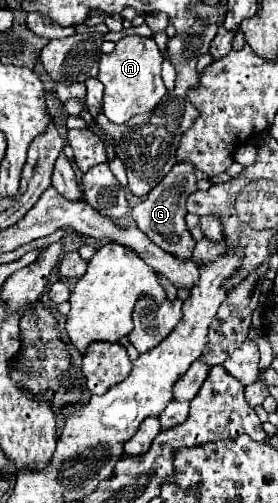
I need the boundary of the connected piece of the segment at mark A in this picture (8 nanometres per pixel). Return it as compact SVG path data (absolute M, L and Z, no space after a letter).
M125 36L121 42L117 42L111 54L101 54L99 80L105 84L103 114L111 122L123 124L135 114L151 112L163 98L163 94L167 94L167 88L161 80L161 64L163 54L159 52L153 38Z

